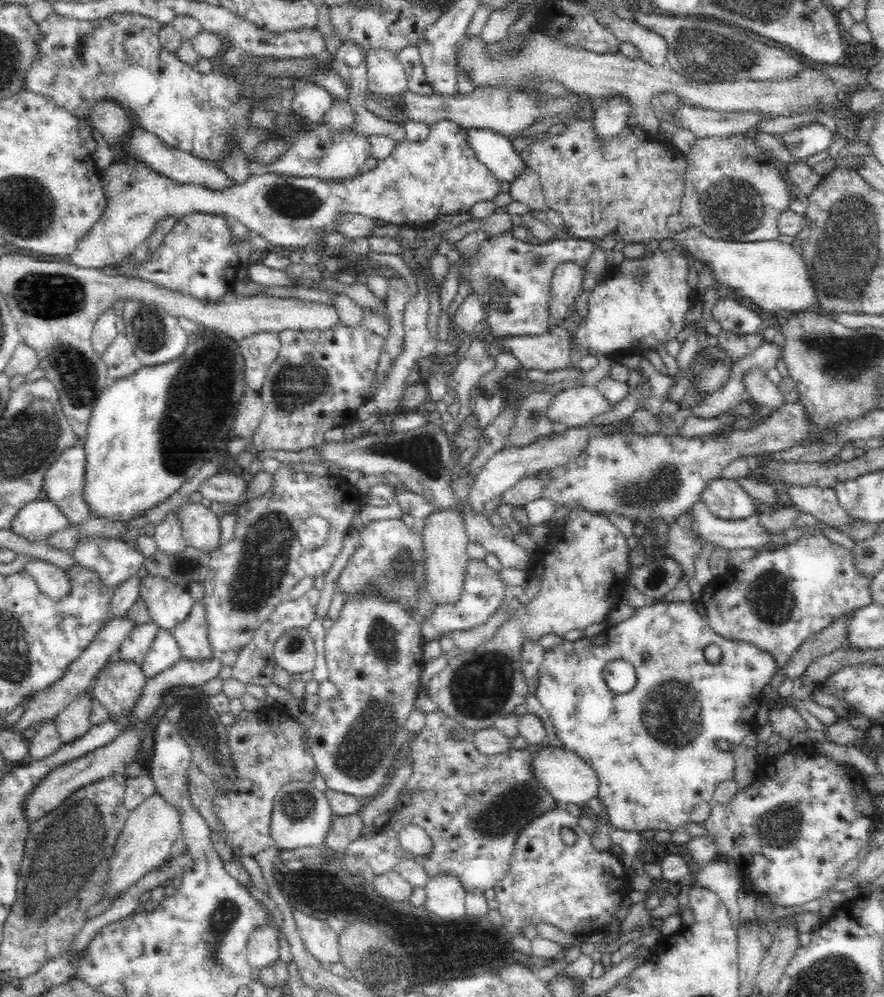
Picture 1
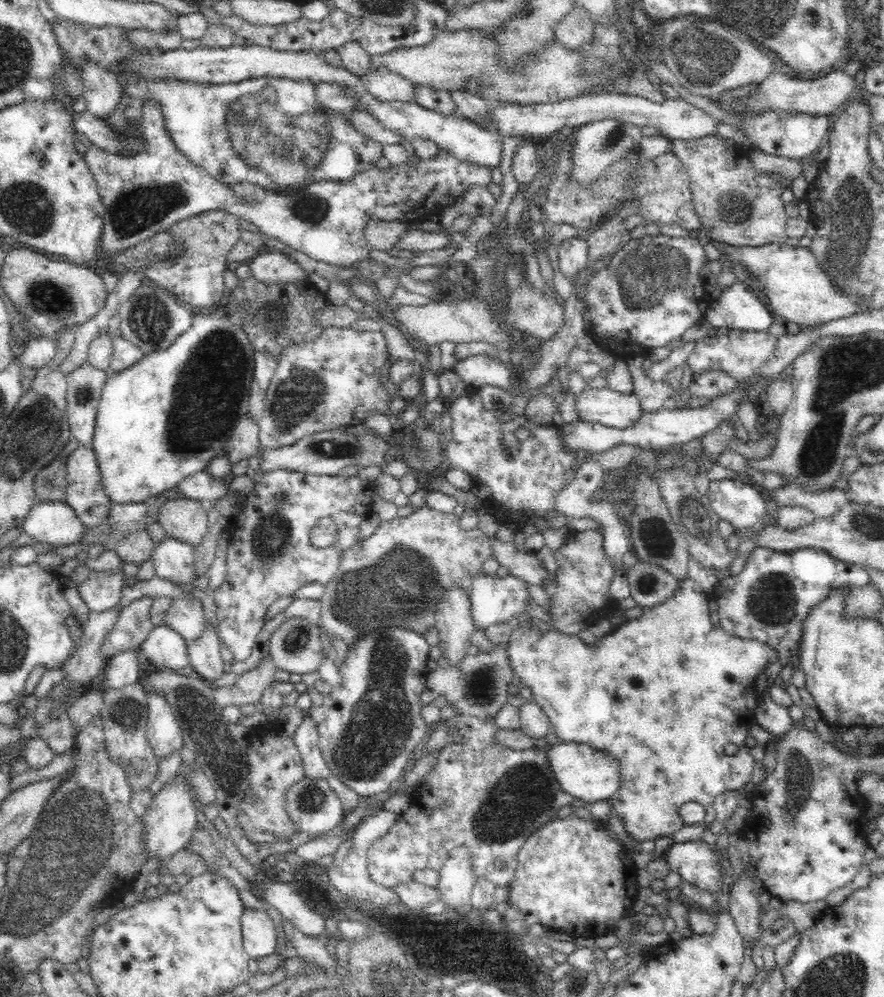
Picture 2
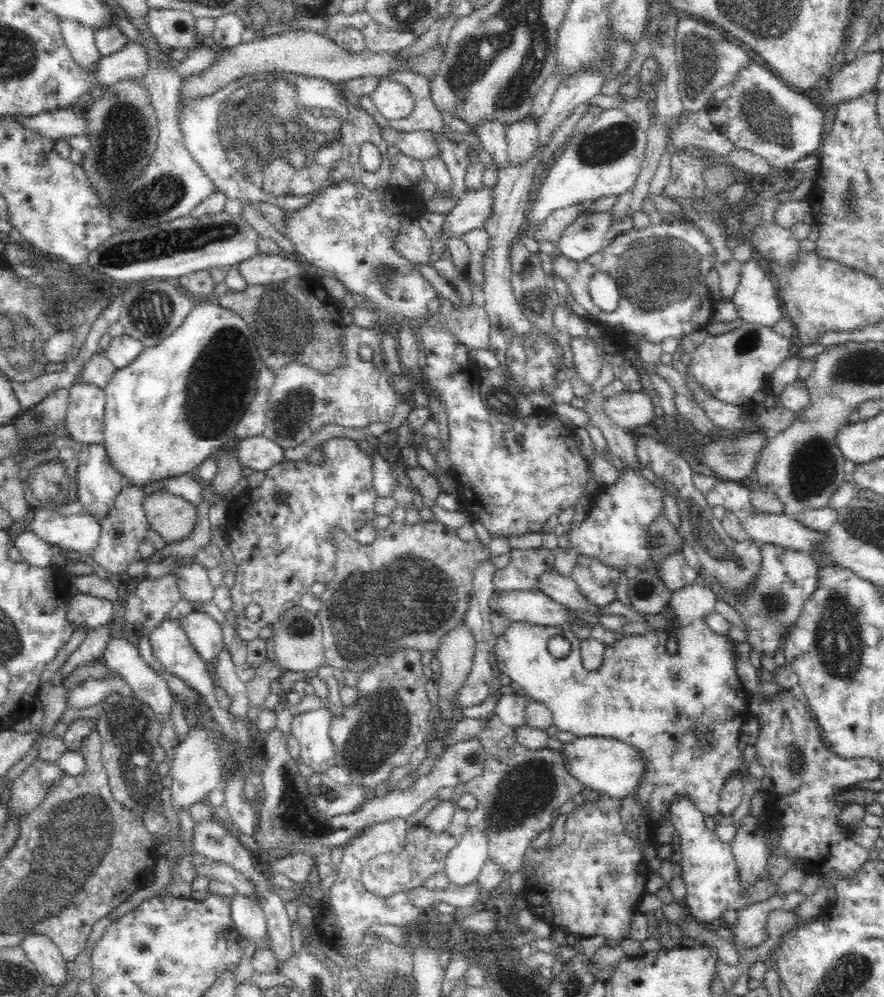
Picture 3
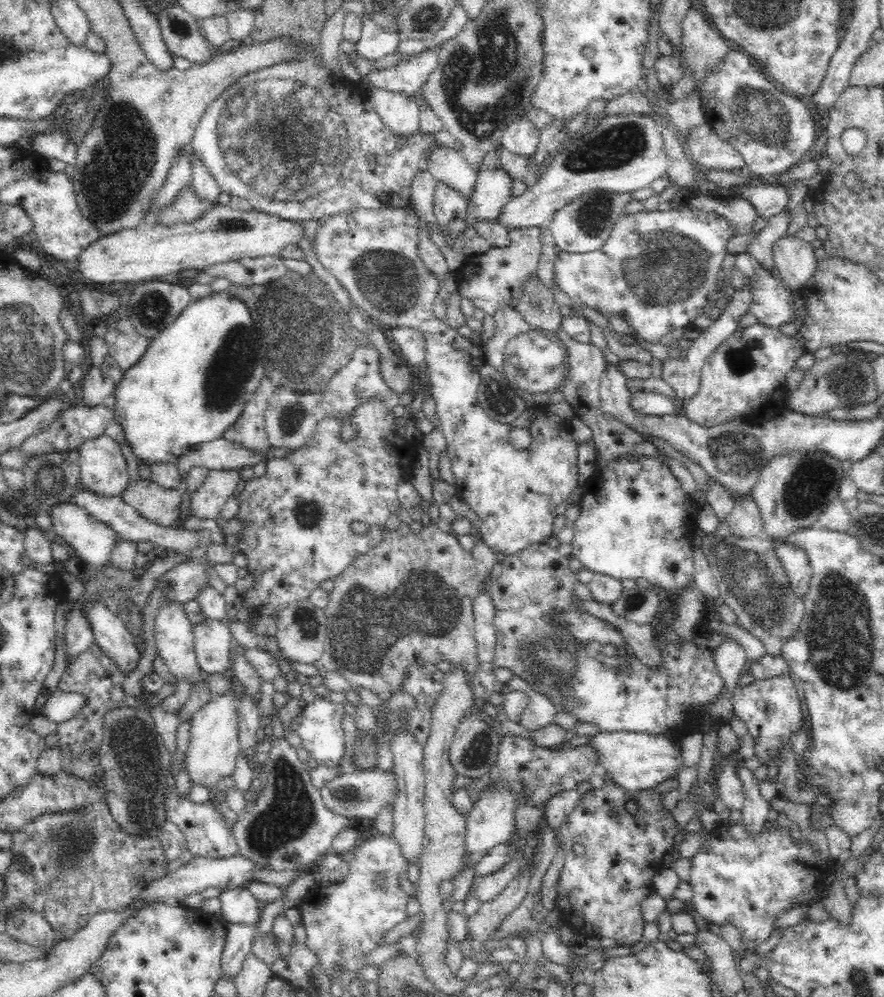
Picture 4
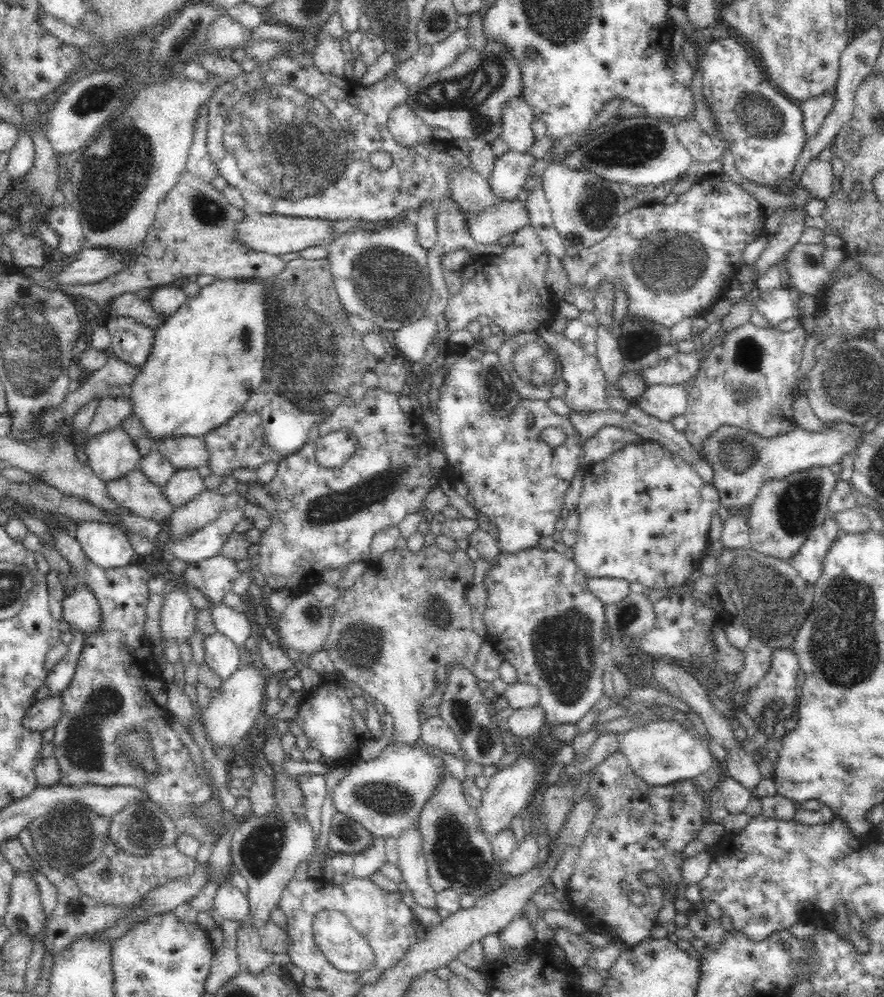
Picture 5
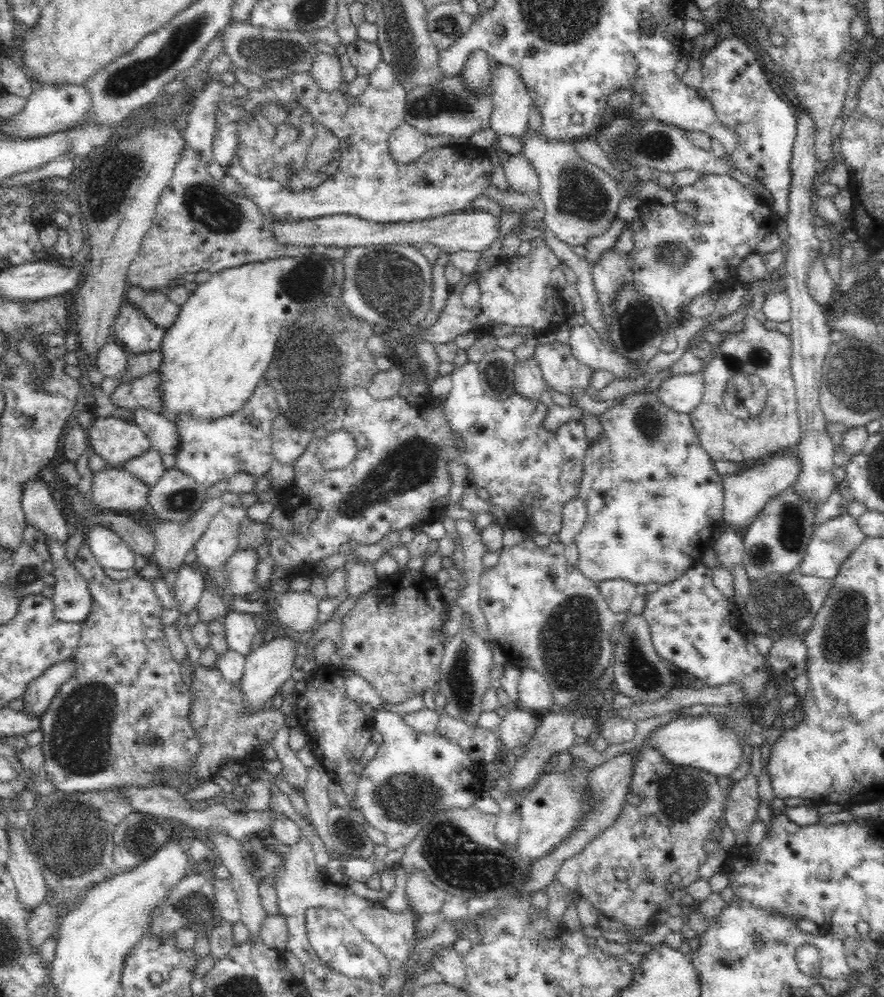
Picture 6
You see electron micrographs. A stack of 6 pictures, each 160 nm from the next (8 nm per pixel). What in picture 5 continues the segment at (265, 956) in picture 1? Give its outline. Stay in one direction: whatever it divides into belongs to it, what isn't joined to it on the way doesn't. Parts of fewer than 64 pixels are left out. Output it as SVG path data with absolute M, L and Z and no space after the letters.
M224 882L214 896L216 912L225 920L242 920L249 910L249 899L238 888Z

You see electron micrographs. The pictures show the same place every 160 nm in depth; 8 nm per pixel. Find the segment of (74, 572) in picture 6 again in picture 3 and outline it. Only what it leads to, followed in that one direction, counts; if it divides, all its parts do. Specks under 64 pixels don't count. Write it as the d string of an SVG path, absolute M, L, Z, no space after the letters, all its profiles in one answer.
M117 625L110 630L109 641L100 658L105 661L110 670L120 675L126 681L126 684L130 685L135 697L145 702L156 713L156 718L159 721L164 720L166 716L171 716L170 705L172 704L173 694L169 689L168 683L141 658L138 647L128 641Z

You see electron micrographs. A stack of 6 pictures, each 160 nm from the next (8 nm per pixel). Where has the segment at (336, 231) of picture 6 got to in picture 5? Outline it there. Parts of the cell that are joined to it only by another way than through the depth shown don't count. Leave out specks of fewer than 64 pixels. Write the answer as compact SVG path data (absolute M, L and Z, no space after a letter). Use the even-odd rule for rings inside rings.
M517 199L497 202L478 214L465 214L468 233L478 244L496 243L502 236L528 225L528 209ZM250 211L237 224L237 238L256 252L278 255L286 254L286 252L299 252L309 246L329 245L337 239L339 235L333 232L333 222L334 220L322 218L287 217Z

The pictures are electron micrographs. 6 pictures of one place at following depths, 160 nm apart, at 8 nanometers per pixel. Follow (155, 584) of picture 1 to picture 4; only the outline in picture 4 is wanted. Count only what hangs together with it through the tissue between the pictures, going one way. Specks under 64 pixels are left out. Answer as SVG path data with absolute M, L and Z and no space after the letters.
M206 619L206 622L194 625L192 632L197 661L204 673L223 674L230 668L233 662L230 648L233 635L227 624Z

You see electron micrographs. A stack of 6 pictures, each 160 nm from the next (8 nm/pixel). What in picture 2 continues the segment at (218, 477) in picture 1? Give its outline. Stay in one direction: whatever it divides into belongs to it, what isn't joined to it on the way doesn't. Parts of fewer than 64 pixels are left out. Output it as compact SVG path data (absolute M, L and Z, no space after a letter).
M205 470L197 471L186 478L176 489L187 499L215 502L227 494L227 479L213 478Z

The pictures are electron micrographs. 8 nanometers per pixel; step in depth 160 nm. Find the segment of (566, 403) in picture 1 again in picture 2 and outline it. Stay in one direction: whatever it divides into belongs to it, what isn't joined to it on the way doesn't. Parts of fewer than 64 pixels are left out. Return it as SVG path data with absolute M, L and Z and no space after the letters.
M590 387L576 397L576 408L580 421L604 424L623 431L634 426L644 414L634 393L624 395L610 388L595 390Z

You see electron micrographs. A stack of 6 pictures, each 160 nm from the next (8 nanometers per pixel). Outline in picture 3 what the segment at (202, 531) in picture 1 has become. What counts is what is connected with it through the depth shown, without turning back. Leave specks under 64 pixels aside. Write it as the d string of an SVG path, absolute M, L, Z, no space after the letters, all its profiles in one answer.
M164 489L144 495L142 511L166 543L184 539L196 522L196 505Z

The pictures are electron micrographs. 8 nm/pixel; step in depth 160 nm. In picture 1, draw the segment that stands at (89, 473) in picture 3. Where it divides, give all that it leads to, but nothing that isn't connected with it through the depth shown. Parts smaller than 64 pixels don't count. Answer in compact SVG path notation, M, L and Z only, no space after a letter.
M80 442L65 448L46 470L42 482L46 498L63 512L72 525L91 517L82 498L85 462L85 452Z

